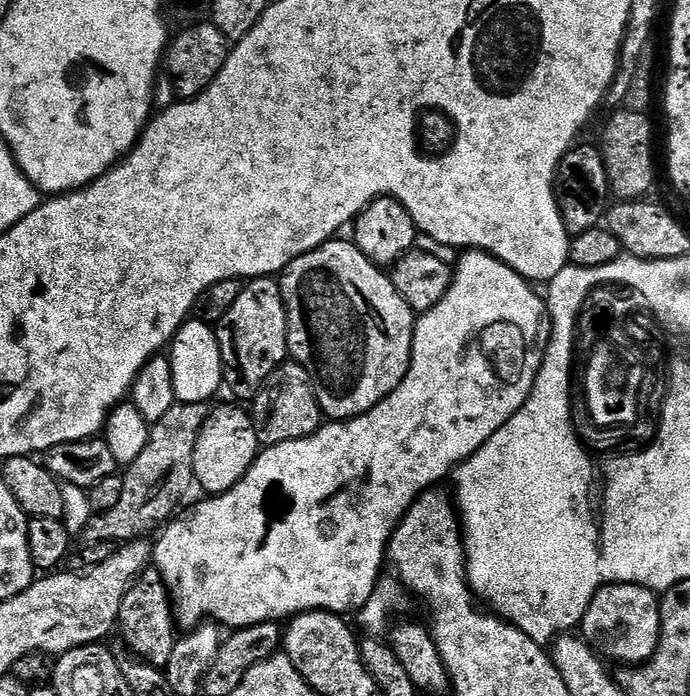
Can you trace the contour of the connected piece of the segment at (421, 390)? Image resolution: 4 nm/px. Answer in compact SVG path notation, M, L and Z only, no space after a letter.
M468 250L461 256L464 257L454 264L452 285L446 290L442 302L438 302L438 306L434 306L417 319L408 373L404 381L386 399L378 402L378 406L374 406L366 414L355 416L352 420L325 423L313 436L298 438L294 442L267 445L256 457L248 473L234 487L223 492L221 496L200 498L204 500L198 501L193 508L186 509L184 513L181 511L178 518L173 519L159 533L160 541L155 541L154 544L154 567L166 582L168 594L172 598L174 619L181 629L191 630L199 624L215 622L225 629L235 630L249 628L255 624L280 622L284 620L283 616L293 618L301 612L312 612L316 609L348 614L352 607L356 610L363 608L382 579L380 567L385 567L386 564L387 541L392 529L408 511L408 507L418 496L435 489L439 480L447 481L456 465L473 456L528 401L528 395L532 392L532 381L536 378L542 359L540 327L543 324L545 327L546 324L545 301L534 294L529 281L488 252Z

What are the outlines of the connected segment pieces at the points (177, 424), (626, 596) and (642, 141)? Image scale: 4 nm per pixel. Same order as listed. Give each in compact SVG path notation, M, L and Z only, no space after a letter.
M176 403L158 422L148 429L144 451L123 473L122 496L110 510L95 513L83 529L80 538L88 544L102 542L128 543L143 539L165 525L177 511L182 496L193 487L194 442L206 422L210 408L207 403Z
M609 584L591 600L580 627L583 639L607 659L635 666L653 656L660 641L660 600L651 588L637 584Z
M616 110L604 124L604 137L598 147L604 156L604 168L608 171L610 192L617 201L639 200L647 197L656 180L656 164L652 161L652 124L642 113Z

